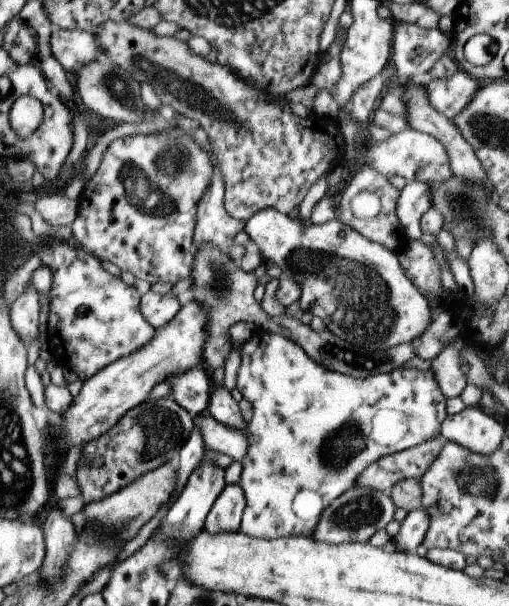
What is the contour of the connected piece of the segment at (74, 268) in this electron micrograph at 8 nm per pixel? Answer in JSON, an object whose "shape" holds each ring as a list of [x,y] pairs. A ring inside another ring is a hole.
{"shape":[[[44,239],[44,243],[39,246],[35,246],[35,255],[39,255],[43,266],[47,266],[51,270],[52,274],[52,284],[49,292],[50,306],[49,313],[47,316],[47,346],[49,347],[49,352],[47,356],[55,358],[59,364],[61,364],[65,369],[72,370],[77,374],[77,376],[82,380],[90,379],[91,376],[97,374],[102,368],[105,368],[108,364],[119,360],[119,358],[127,356],[128,354],[134,353],[135,350],[141,348],[144,344],[147,344],[155,334],[155,329],[145,320],[140,309],[140,295],[139,292],[133,287],[133,285],[126,284],[121,277],[117,277],[109,273],[101,265],[101,261],[91,253],[84,251],[81,247],[71,247],[67,241],[59,241],[53,239]]]}

